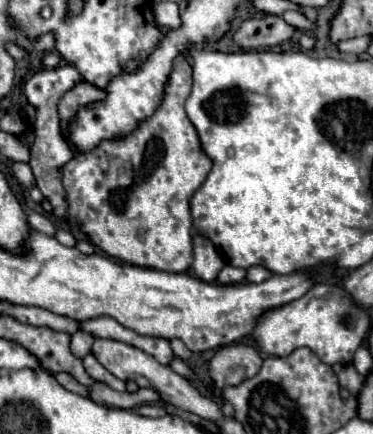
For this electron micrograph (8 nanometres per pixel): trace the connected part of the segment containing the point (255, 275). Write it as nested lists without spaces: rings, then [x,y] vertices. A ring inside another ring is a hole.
[[[257,265],[257,267],[249,267],[249,269],[247,269],[247,281],[249,281],[249,283],[261,283],[261,281],[269,279],[271,275],[273,275],[273,273],[271,273],[269,269],[261,267],[261,265]]]

